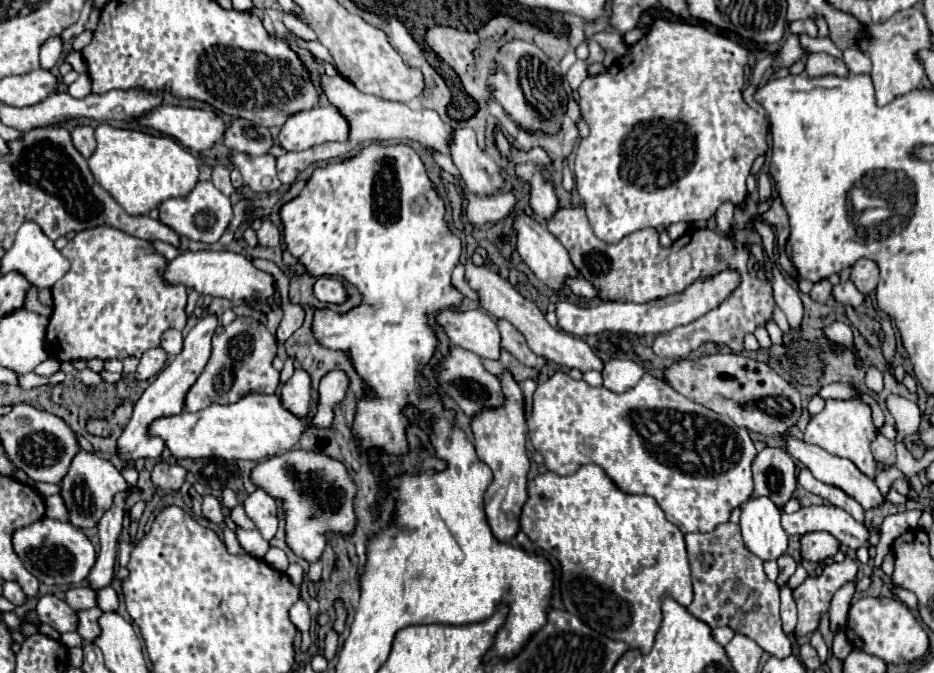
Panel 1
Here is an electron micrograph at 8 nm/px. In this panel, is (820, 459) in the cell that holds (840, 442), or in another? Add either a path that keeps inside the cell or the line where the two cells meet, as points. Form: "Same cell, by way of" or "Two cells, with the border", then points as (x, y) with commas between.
Two cells, with the border (803, 440), (809, 444), (816, 444), (835, 456), (851, 460), (865, 476), (874, 480)

